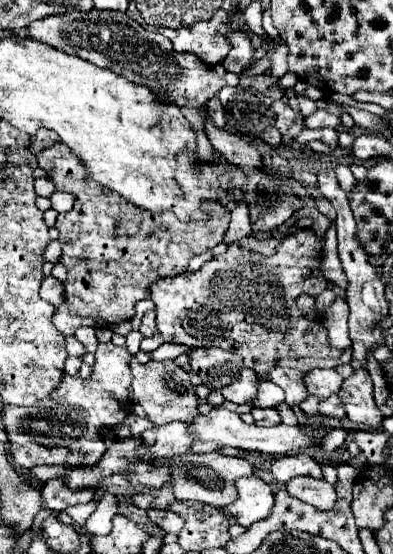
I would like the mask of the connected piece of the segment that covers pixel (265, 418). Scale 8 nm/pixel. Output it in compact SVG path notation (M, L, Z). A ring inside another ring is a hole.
M253 408L251 414L253 414L257 426L275 426L275 424L281 424L279 412L275 408Z

